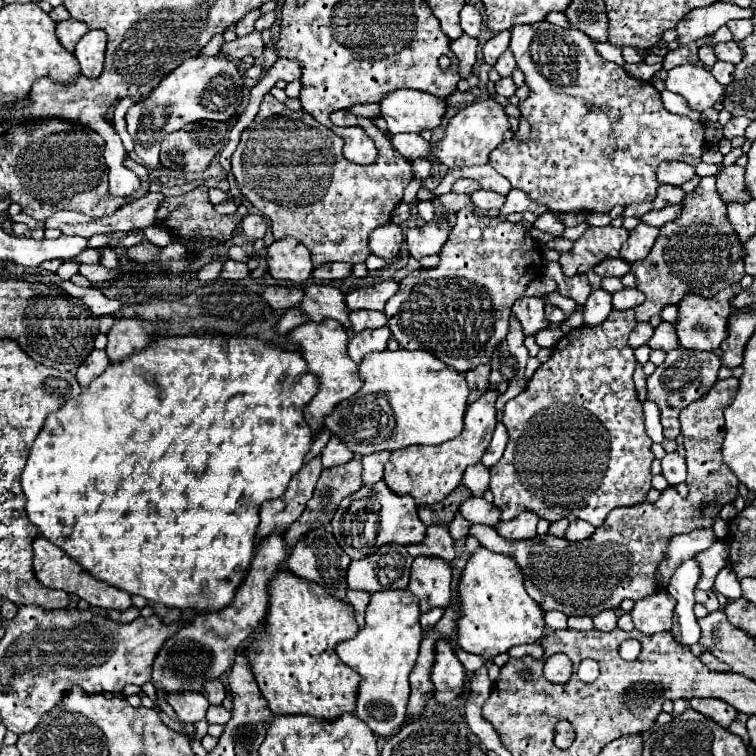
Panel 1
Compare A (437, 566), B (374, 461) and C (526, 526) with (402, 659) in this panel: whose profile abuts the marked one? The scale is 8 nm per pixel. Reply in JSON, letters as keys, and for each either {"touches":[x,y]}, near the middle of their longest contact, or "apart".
{"A":{"touches":[416,599]},"B":"apart","C":"apart"}

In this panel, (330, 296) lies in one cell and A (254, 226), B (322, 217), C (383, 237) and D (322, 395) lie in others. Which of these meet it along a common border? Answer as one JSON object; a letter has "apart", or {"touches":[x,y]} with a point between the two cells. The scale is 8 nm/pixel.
{"A":"apart","B":"apart","C":"apart","D":{"touches":[327,318]}}

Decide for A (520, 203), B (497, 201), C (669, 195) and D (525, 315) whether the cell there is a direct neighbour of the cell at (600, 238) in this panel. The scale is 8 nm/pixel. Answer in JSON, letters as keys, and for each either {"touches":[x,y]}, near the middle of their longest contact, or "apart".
{"A":"apart","B":"apart","C":"apart","D":"apart"}

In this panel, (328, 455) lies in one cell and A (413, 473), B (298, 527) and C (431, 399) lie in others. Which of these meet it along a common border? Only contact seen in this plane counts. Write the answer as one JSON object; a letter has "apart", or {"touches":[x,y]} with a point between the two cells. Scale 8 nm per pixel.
{"A":"apart","B":{"touches":[340,464]},"C":{"touches":[344,444]}}

